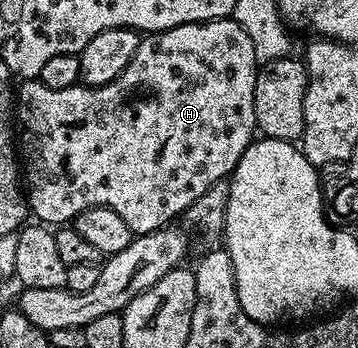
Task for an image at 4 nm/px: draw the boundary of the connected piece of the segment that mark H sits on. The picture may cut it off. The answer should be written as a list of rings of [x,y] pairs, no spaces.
[[[228,17],[226,19],[209,19],[205,23],[177,25],[168,31],[156,31],[148,34],[146,37],[140,38],[137,45],[137,53],[133,53],[129,65],[125,65],[125,69],[117,78],[100,87],[76,85],[74,87],[66,87],[65,89],[49,89],[43,83],[40,83],[38,78],[20,82],[17,87],[17,151],[21,156],[22,170],[25,172],[25,202],[30,214],[32,216],[36,215],[39,218],[36,220],[43,225],[67,225],[76,219],[82,211],[87,210],[88,207],[108,207],[117,213],[121,213],[121,217],[125,217],[125,221],[130,225],[132,232],[135,233],[156,231],[159,227],[168,226],[172,221],[175,221],[178,215],[180,218],[186,212],[187,207],[193,205],[193,201],[197,201],[197,197],[201,197],[201,193],[205,193],[205,189],[209,189],[209,185],[213,185],[218,179],[227,179],[231,172],[235,170],[236,165],[241,161],[241,157],[245,153],[247,146],[256,138],[257,128],[255,125],[255,114],[253,113],[253,89],[255,88],[256,70],[257,60],[255,58],[255,50],[253,49],[253,41],[249,41],[249,33],[245,33],[245,29],[241,29],[241,25],[237,25],[234,18]]]

